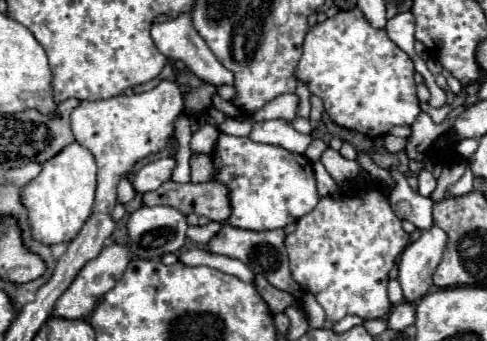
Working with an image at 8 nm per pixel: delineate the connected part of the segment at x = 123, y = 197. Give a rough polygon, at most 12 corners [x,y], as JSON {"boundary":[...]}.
{"boundary":[[122,176],[116,196],[120,204],[136,198],[128,176]]}

